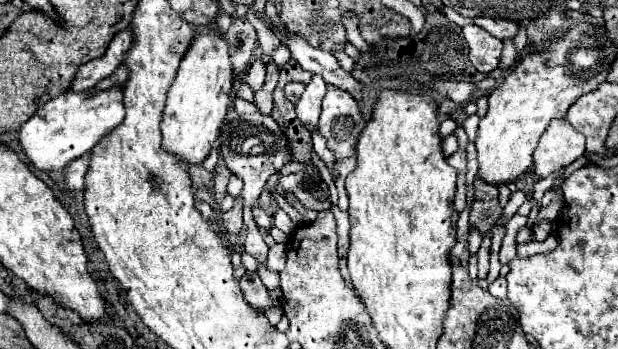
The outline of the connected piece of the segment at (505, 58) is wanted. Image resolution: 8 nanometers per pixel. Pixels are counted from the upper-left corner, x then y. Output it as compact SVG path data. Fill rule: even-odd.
M504 41L504 51L502 51L502 59L500 59L500 67L510 69L518 59L518 53L514 49L514 41Z

